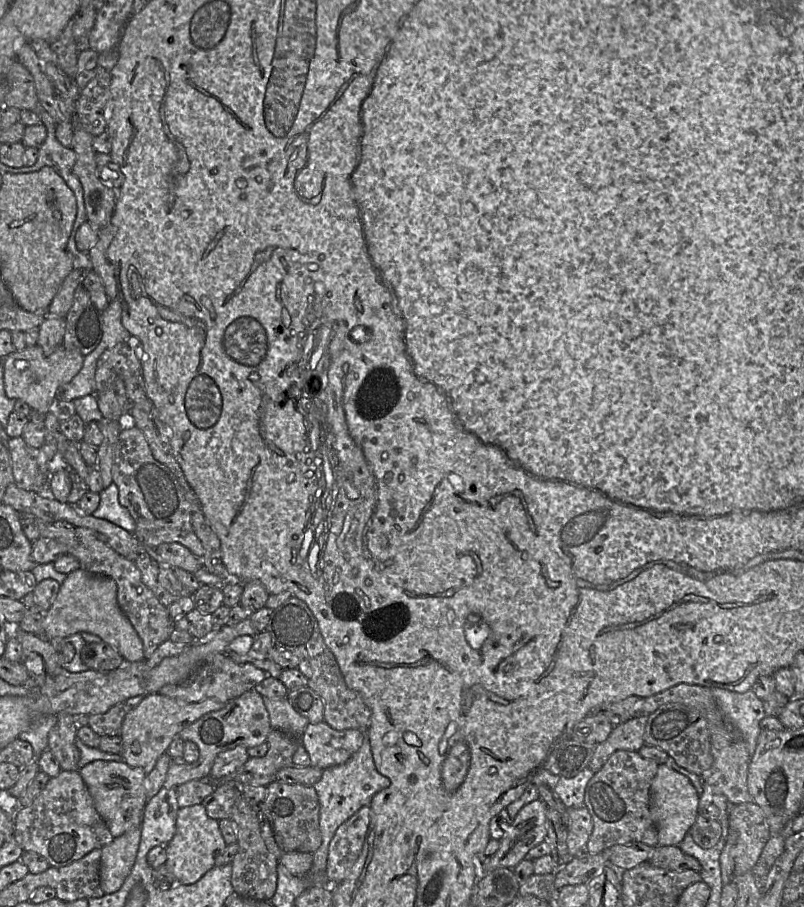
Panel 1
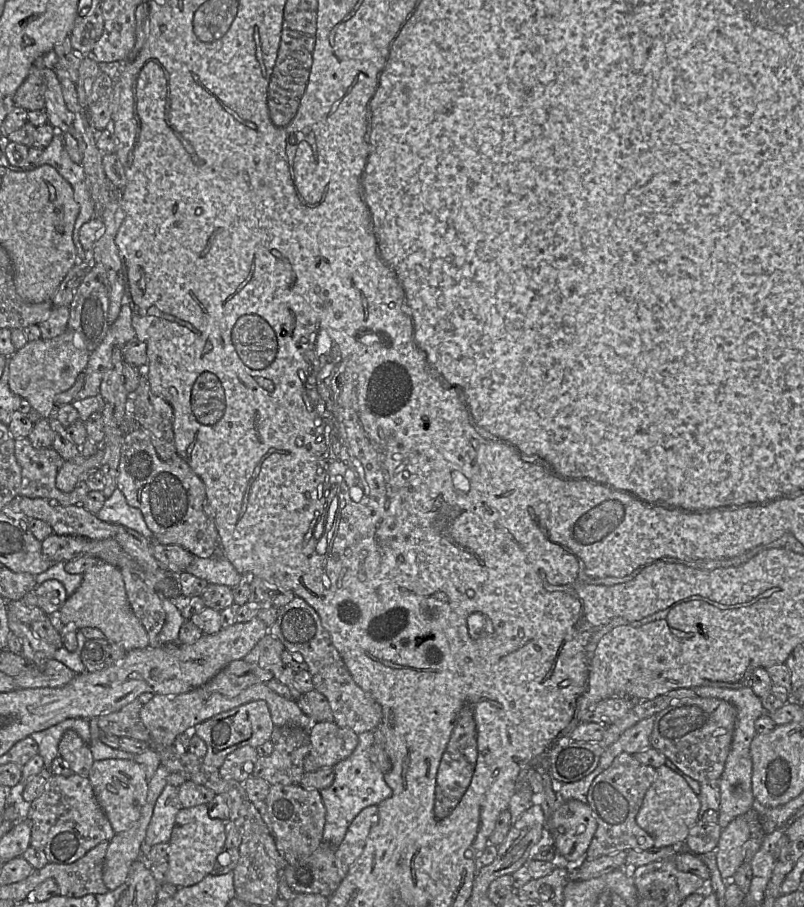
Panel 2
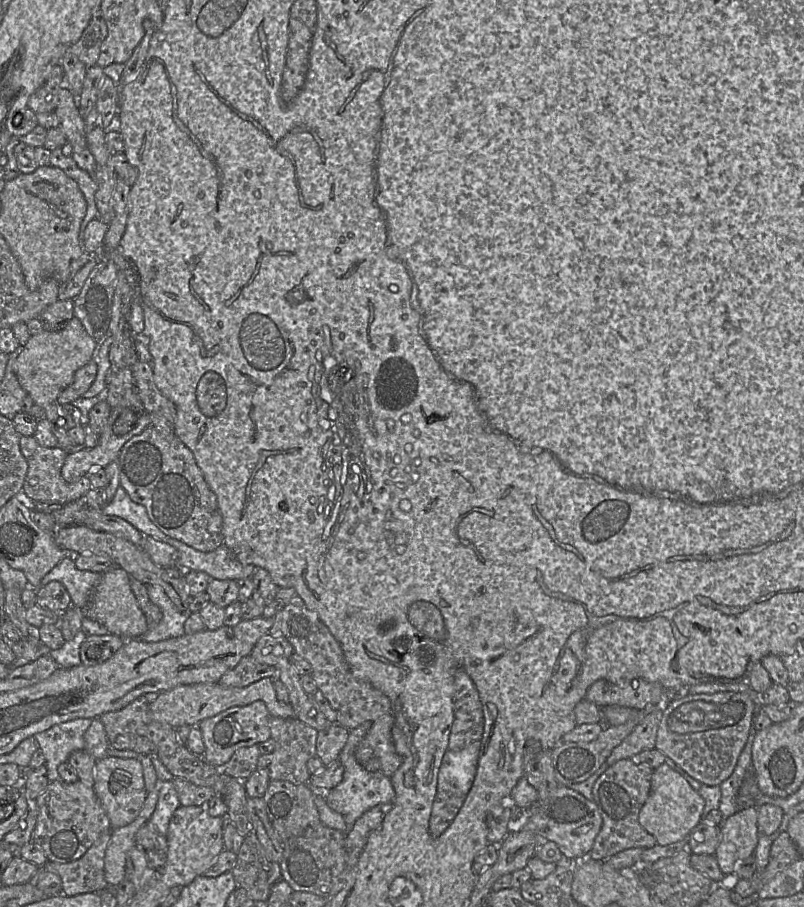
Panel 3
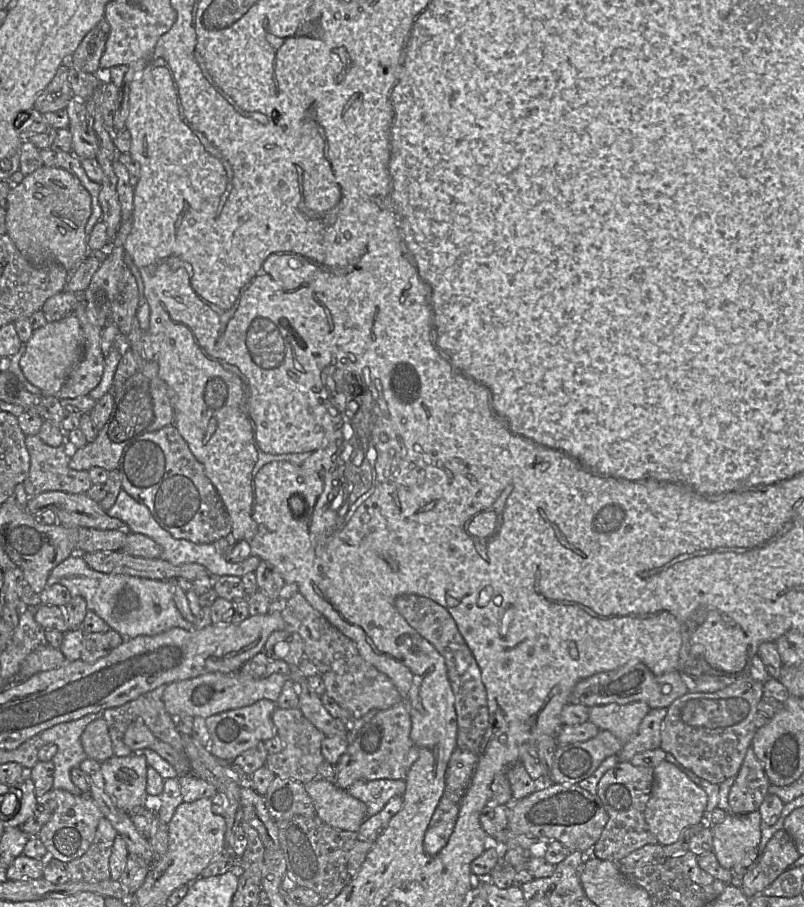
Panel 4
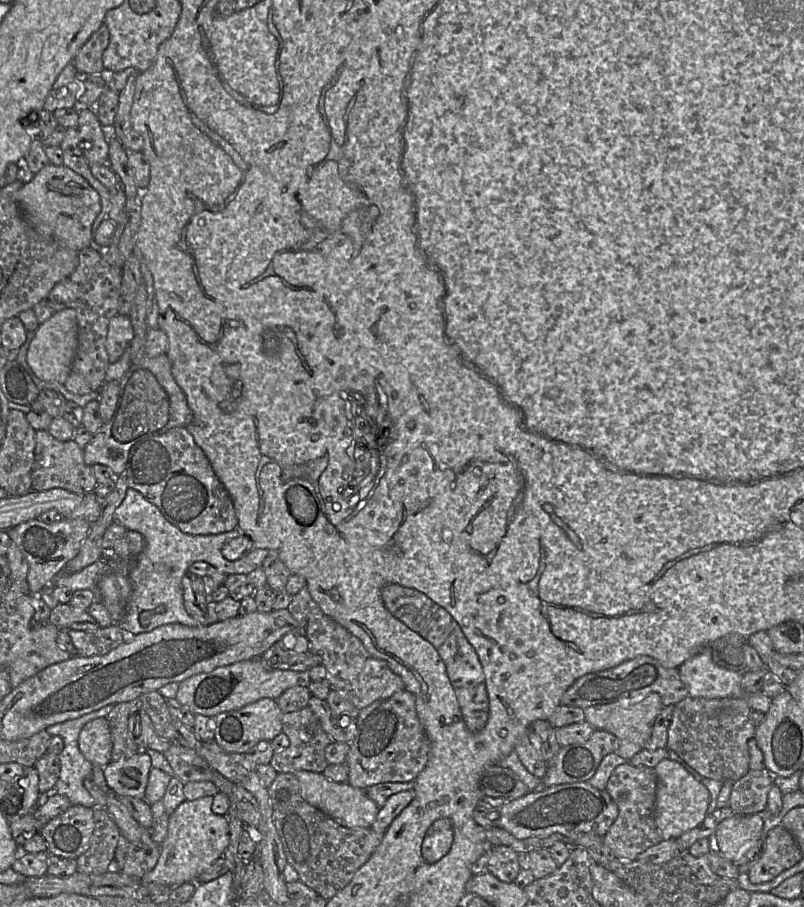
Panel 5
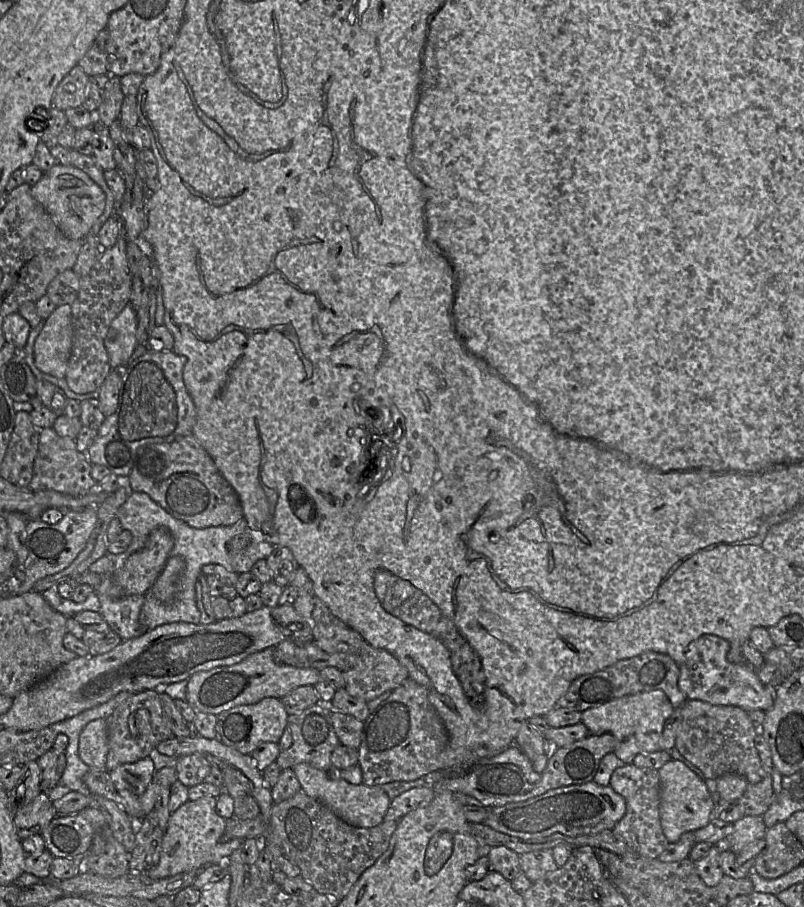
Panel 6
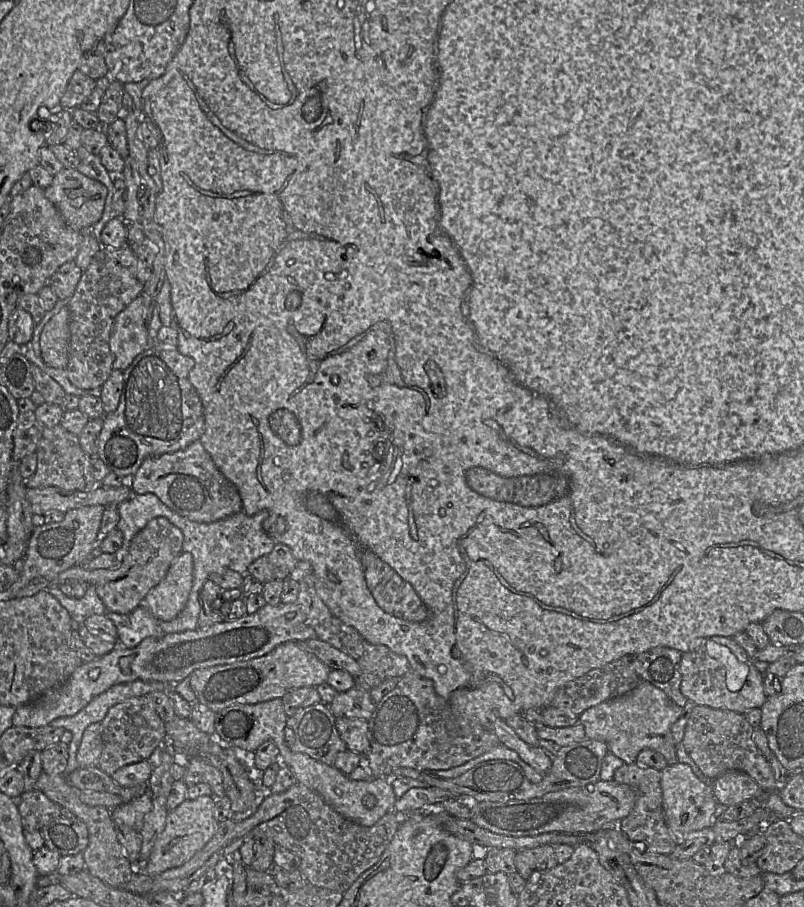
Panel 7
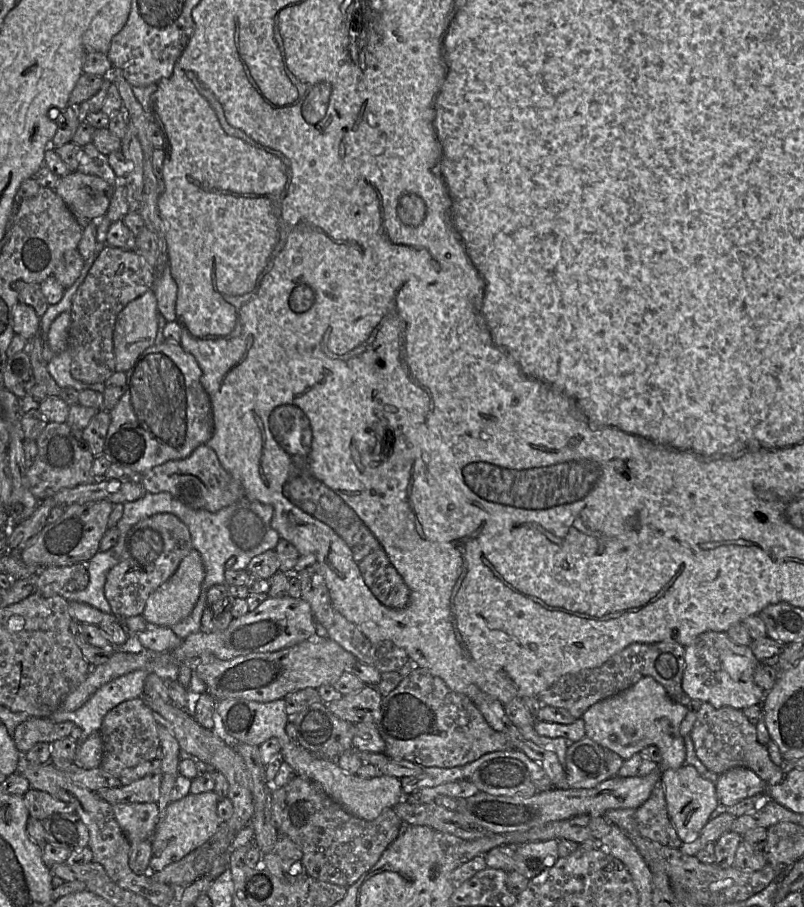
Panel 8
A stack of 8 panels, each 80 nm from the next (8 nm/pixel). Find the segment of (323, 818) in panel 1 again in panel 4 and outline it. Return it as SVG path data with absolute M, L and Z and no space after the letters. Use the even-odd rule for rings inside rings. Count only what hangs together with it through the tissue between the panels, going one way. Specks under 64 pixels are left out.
M378 779L357 781L346 790L366 805L366 816L369 818L380 812L391 798L403 796L405 789L405 780Z

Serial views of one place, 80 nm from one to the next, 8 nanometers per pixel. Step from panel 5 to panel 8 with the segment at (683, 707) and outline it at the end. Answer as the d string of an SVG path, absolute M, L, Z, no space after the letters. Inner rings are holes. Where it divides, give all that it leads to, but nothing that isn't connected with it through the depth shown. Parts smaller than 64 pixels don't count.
M702 703L690 736L697 757L714 774L720 775L735 767L745 767L754 771L767 785L778 784L785 776L782 768L771 760L767 746L759 743L756 726L742 710L730 706L714 708L708 703Z

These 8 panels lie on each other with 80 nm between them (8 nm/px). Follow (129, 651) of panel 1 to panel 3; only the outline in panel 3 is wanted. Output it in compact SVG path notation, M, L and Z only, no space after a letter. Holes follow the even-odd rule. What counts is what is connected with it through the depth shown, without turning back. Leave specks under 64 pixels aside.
M115 568L102 574L88 604L82 609L84 617L106 627L108 632L125 640L141 637L148 630L145 616L130 587L129 574L121 568Z

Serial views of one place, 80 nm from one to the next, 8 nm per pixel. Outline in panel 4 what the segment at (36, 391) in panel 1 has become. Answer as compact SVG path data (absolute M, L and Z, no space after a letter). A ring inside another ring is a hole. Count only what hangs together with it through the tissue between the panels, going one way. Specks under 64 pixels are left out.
M74 313L62 320L47 322L43 327L34 330L21 357L20 368L25 378L38 387L43 396L57 397L70 373L83 358L84 343L84 334Z

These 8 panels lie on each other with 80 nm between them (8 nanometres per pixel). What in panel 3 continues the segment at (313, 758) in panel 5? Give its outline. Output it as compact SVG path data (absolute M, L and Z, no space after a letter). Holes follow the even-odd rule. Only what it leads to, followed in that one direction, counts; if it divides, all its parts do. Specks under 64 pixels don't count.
M271 717L270 730L271 738L275 741L275 749L272 753L259 757L257 769L264 770L270 780L282 780L294 784L308 784L311 774L307 769L307 762L316 756L318 731L296 717Z

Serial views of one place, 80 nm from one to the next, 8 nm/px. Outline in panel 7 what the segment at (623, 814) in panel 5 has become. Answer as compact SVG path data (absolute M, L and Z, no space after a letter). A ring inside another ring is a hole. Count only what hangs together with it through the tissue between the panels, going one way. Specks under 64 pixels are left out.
M636 762L624 763L615 771L613 780L637 791L637 800L632 811L617 823L622 832L632 842L644 843L648 852L670 855L677 844L672 839L664 816L660 771L652 767L641 767Z

